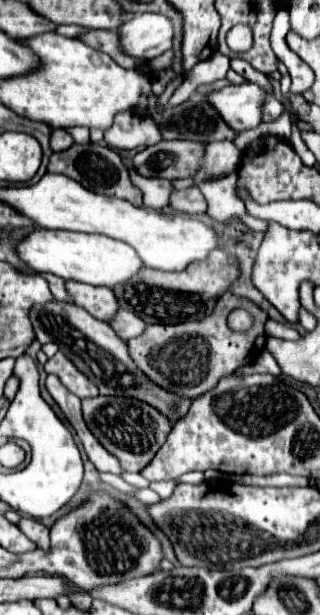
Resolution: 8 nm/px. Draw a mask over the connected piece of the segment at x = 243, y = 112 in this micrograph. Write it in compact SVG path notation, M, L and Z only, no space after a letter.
M244 82L208 94L208 102L220 112L232 130L252 130L262 124L262 108L270 92L258 84Z

